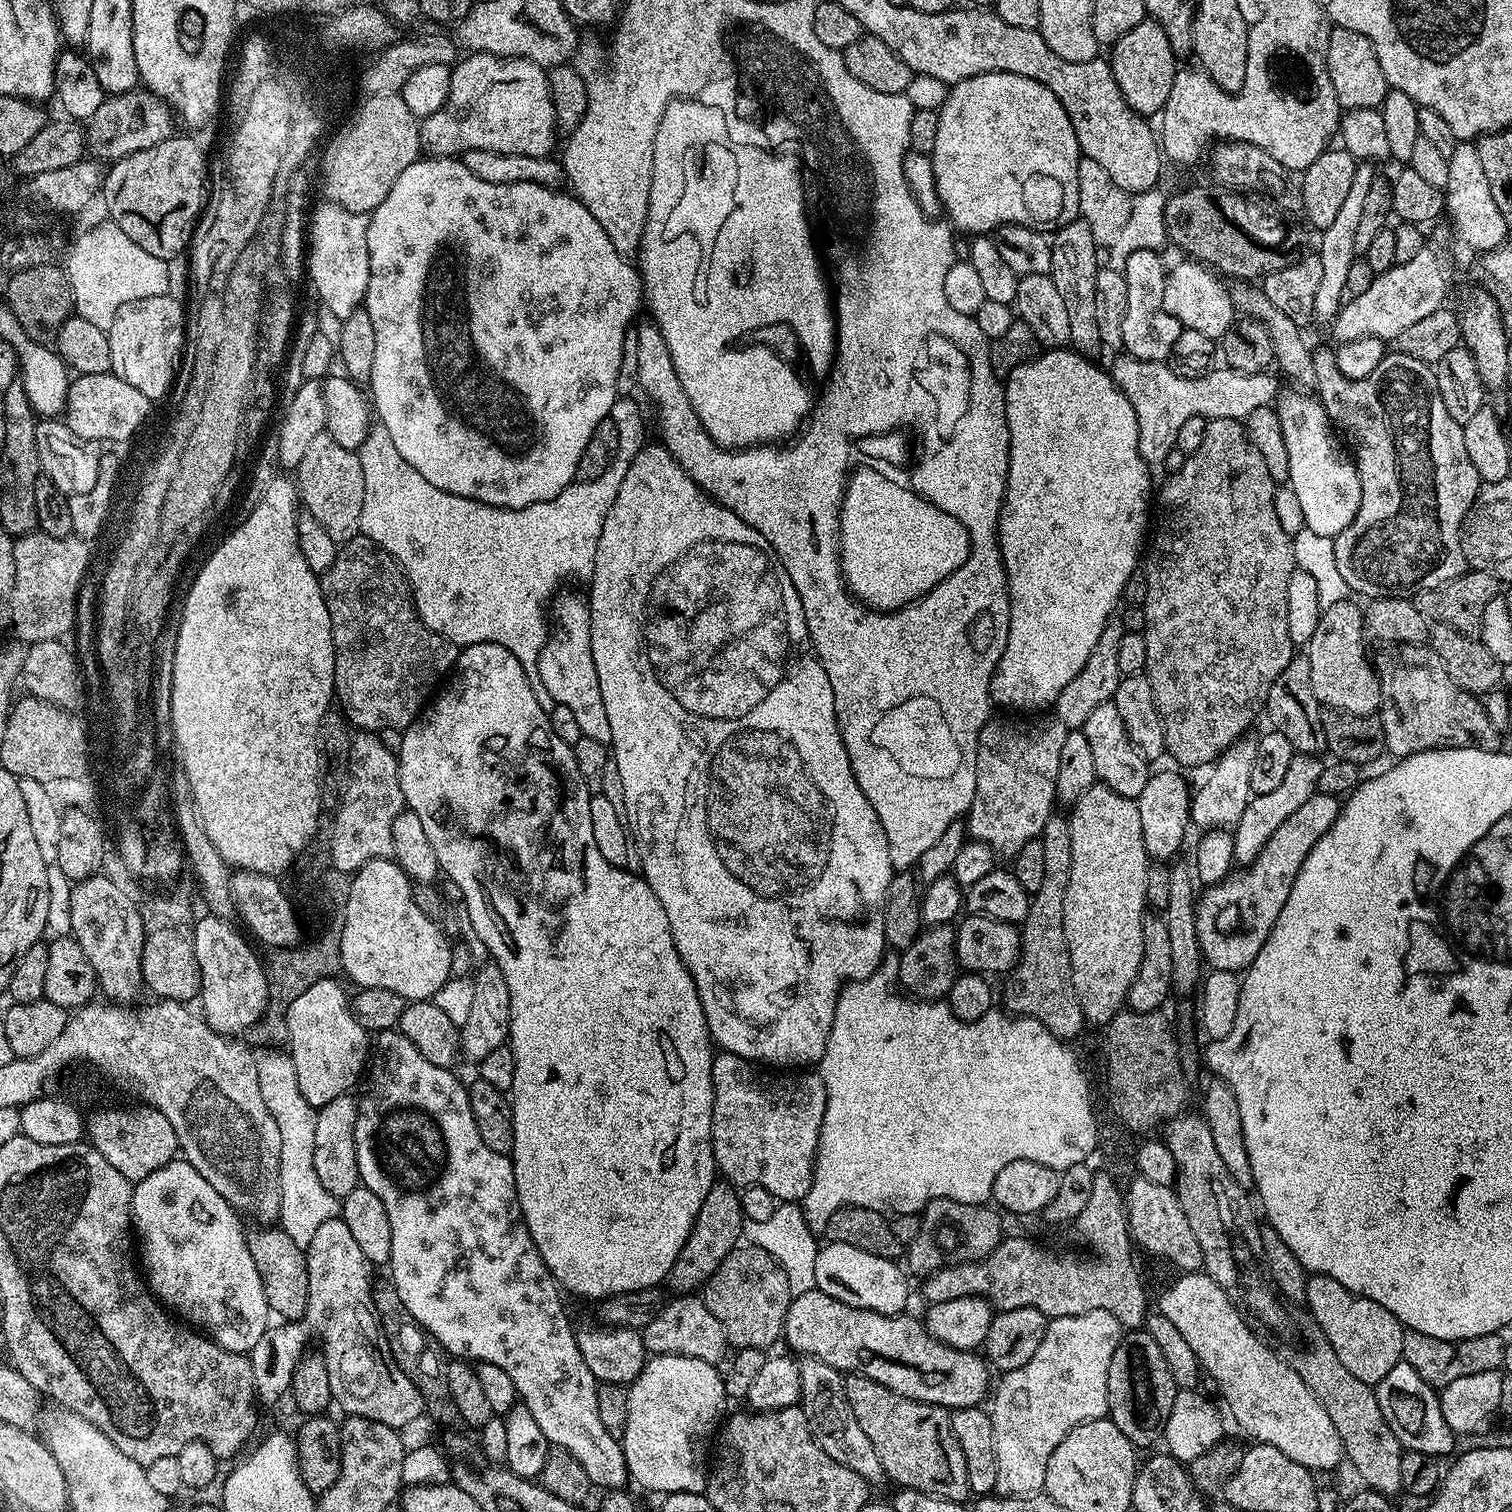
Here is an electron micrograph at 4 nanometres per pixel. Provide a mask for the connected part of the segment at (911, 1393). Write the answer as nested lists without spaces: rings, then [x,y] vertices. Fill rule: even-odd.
[[[815,1286],[809,1288],[809,1292],[797,1291],[793,1295],[784,1319],[782,1340],[793,1348],[791,1349],[793,1353],[800,1356],[813,1356],[834,1366],[842,1374],[865,1376],[906,1398],[930,1402],[949,1410],[974,1408],[985,1403],[990,1392],[990,1384],[988,1388],[990,1368],[983,1355],[954,1350],[938,1342],[924,1329],[923,1323],[917,1317],[915,1320],[914,1317],[908,1316],[909,1314],[883,1316],[877,1312],[855,1308],[846,1302],[838,1302],[830,1298],[830,1294],[821,1292]]]

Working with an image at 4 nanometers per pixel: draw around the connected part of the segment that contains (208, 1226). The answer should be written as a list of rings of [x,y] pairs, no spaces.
[[[177,1158],[133,1187],[131,1214],[139,1236],[138,1256],[144,1259],[143,1271],[152,1295],[189,1325],[207,1333],[226,1351],[251,1352],[254,1342],[258,1342],[270,1326],[270,1309],[262,1290],[262,1278],[258,1278],[258,1266],[254,1266],[254,1258],[250,1258],[245,1225],[240,1225],[241,1217],[236,1209],[229,1206],[226,1198],[222,1198],[194,1166]]]

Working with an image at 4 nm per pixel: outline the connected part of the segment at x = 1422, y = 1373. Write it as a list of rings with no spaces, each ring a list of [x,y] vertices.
[[[1408,1330],[1402,1338],[1402,1360],[1409,1363],[1418,1372],[1418,1377],[1424,1379],[1429,1386],[1439,1390],[1450,1386],[1450,1382],[1458,1378],[1467,1378],[1469,1374],[1503,1369],[1502,1354],[1506,1340],[1502,1337],[1503,1335],[1491,1332],[1478,1338],[1443,1340],[1430,1338],[1430,1334]]]

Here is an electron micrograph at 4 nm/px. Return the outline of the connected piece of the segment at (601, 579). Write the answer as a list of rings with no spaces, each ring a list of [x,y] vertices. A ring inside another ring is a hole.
[[[663,442],[645,443],[643,448],[630,462],[626,478],[622,478],[622,486],[618,486],[618,494],[602,522],[602,534],[598,538],[598,550],[594,554],[594,566],[590,583],[592,589],[586,592],[588,609],[590,610],[590,654],[594,658],[594,670],[598,670],[598,690],[602,690],[602,702],[606,705],[606,718],[610,722],[611,759],[618,766],[618,778],[622,778],[622,794],[624,795],[623,817],[626,827],[634,841],[634,852],[640,855],[640,864],[644,881],[658,894],[658,902],[662,902],[662,910],[666,910],[666,918],[670,918],[670,934],[674,938],[674,946],[686,966],[686,970],[694,978],[694,986],[698,990],[698,998],[702,1002],[702,1010],[706,1014],[708,1033],[723,1051],[738,1054],[744,1060],[750,1060],[760,1066],[775,1066],[780,1070],[804,1070],[809,1066],[819,1065],[822,1054],[826,1050],[826,1042],[830,1038],[830,1030],[834,1022],[834,1010],[845,984],[854,980],[865,980],[874,974],[885,959],[884,943],[884,899],[894,875],[894,857],[888,845],[886,830],[882,830],[882,822],[870,806],[866,794],[858,786],[854,778],[854,770],[850,758],[846,754],[846,746],[842,742],[842,734],[838,726],[838,718],[834,710],[834,690],[830,690],[830,678],[826,678],[826,670],[822,670],[822,662],[812,649],[812,639],[806,626],[806,618],[802,610],[802,602],[798,598],[798,590],[794,590],[794,582],[790,582],[790,574],[782,566],[778,554],[742,518],[738,518],[728,508],[713,500],[700,485],[693,482],[690,474],[682,470],[682,466],[670,454]]]

